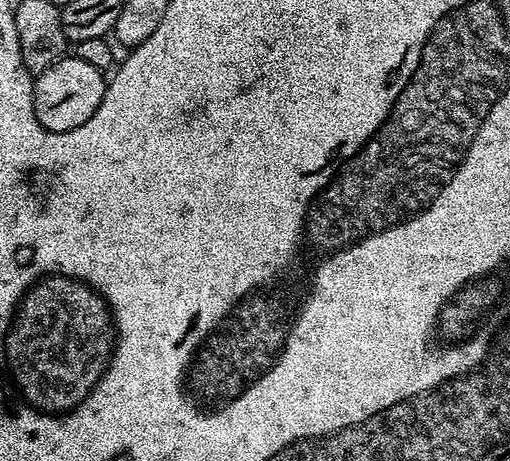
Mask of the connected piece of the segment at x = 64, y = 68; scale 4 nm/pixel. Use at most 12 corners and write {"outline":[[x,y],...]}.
{"outline":[[66,55],[33,81],[35,118],[75,130],[99,110],[102,69]]}

